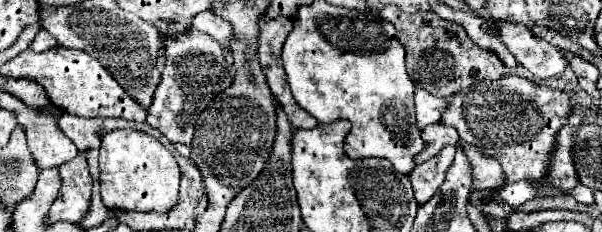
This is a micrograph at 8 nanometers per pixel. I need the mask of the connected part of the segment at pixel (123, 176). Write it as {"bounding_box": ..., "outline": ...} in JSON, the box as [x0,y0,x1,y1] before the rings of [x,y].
{"bounding_box":[99,130,179,212],"outline":[[[119,130],[105,134],[99,154],[101,200],[107,208],[133,212],[167,212],[177,204],[179,166],[173,154],[155,138],[143,132]]]}

